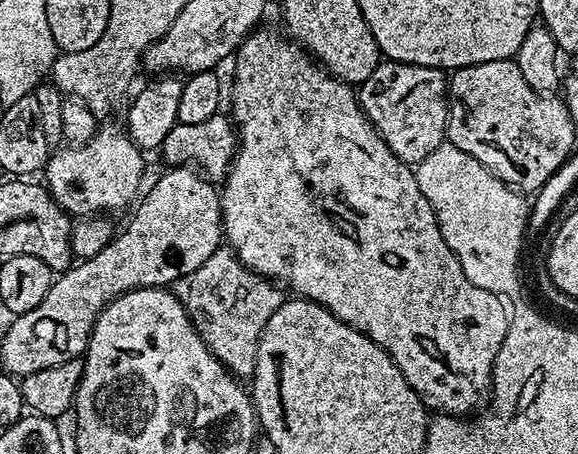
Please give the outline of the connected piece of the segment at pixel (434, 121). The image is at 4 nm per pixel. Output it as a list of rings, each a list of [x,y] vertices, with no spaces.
[[[390,60],[380,61],[369,80],[358,83],[359,103],[365,116],[377,128],[379,135],[389,144],[389,148],[408,164],[417,164],[433,152],[433,148],[444,145],[447,137],[447,84],[449,78],[444,71],[432,66],[418,66]]]

